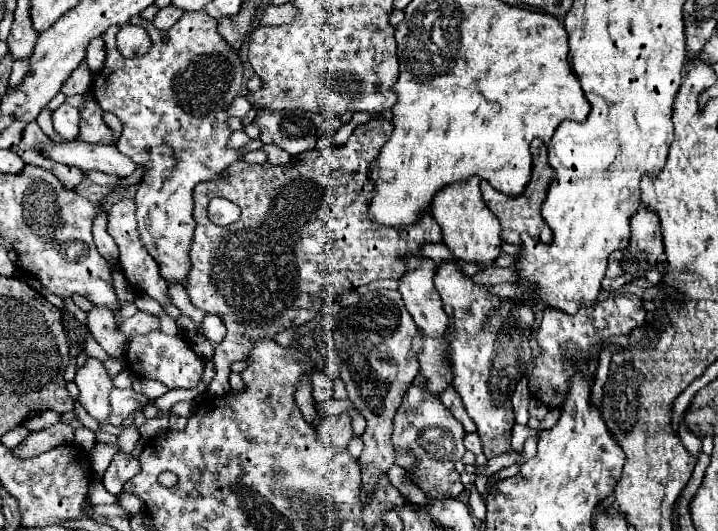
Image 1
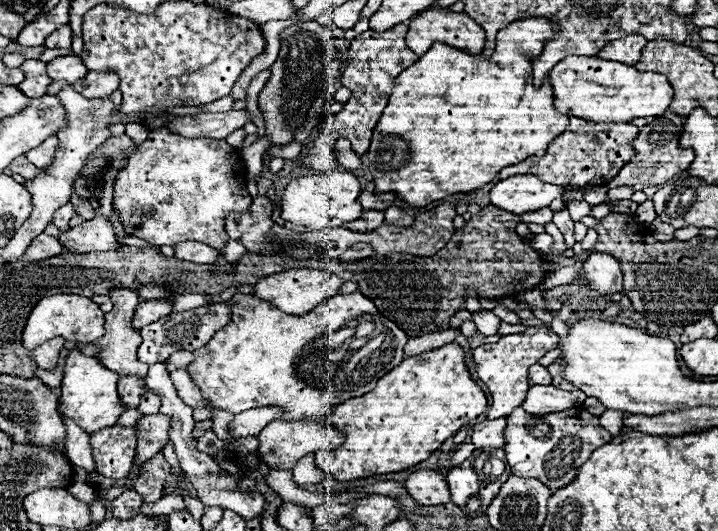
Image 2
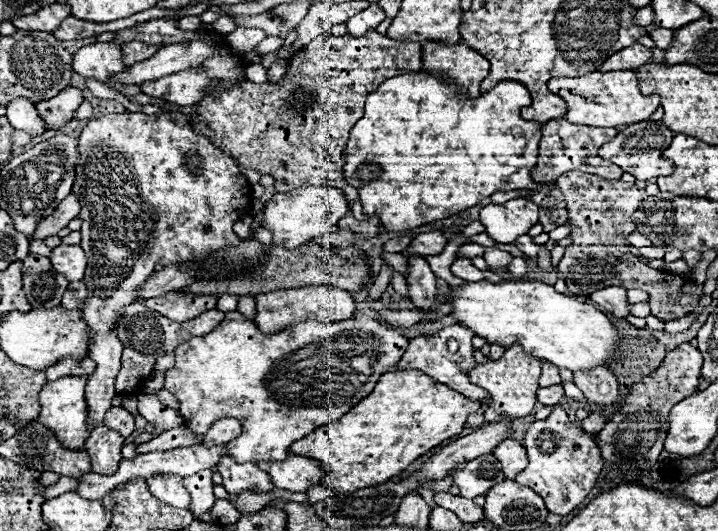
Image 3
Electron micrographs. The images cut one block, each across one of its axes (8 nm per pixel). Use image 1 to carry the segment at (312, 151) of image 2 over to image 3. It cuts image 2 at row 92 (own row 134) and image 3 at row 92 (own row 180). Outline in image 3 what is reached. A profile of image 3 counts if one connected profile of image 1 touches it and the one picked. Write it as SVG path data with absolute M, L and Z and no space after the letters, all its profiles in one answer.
M326 32L288 60L288 72L280 82L256 84L252 80L242 80L234 88L210 90L196 104L196 112L192 114L194 124L190 126L196 134L208 136L226 156L236 160L236 164L274 176L276 192L290 192L300 186L334 186L346 190L348 182L342 174L342 152L350 128L364 114L362 106L366 94L376 90L386 78L418 70L422 70L420 42L396 42L378 32L368 32L362 38L352 38L350 34L334 36L332 32Z

